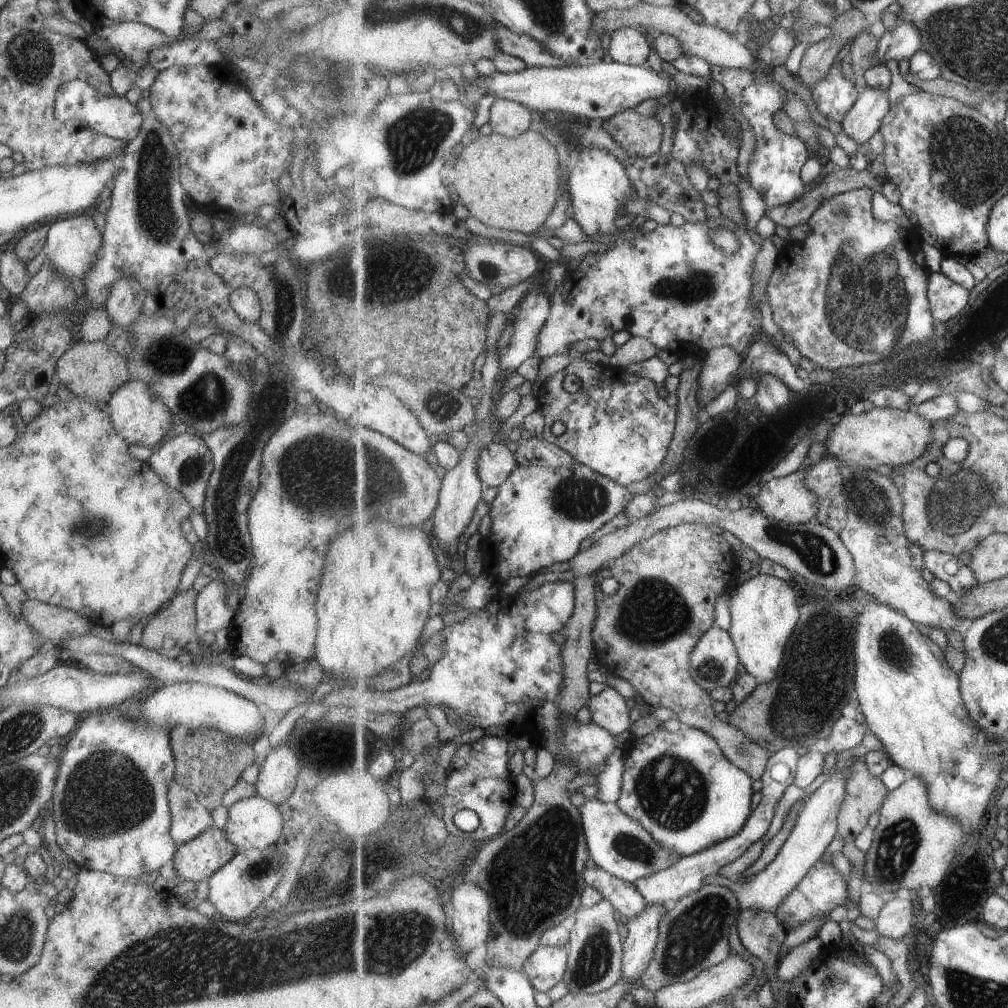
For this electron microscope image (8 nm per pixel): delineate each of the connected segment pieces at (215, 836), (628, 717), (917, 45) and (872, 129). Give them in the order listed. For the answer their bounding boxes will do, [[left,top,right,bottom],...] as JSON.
[[172,826,239,884],[588,685,634,734],[874,22,923,64],[844,85,892,148]]

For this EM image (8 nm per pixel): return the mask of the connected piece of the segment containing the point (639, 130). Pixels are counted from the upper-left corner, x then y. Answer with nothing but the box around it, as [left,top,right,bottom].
[603,109,666,157]

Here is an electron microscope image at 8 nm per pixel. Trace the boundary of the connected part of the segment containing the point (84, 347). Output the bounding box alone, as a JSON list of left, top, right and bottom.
[56,341,132,402]

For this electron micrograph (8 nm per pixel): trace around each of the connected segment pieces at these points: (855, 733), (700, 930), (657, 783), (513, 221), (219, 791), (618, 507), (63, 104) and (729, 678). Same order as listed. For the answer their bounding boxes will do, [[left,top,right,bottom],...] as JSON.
[[820,716,869,754],[642,884,742,993],[617,724,754,858],[456,127,560,234],[169,726,256,811],[480,463,634,586],[54,80,143,143],[692,625,740,693]]

